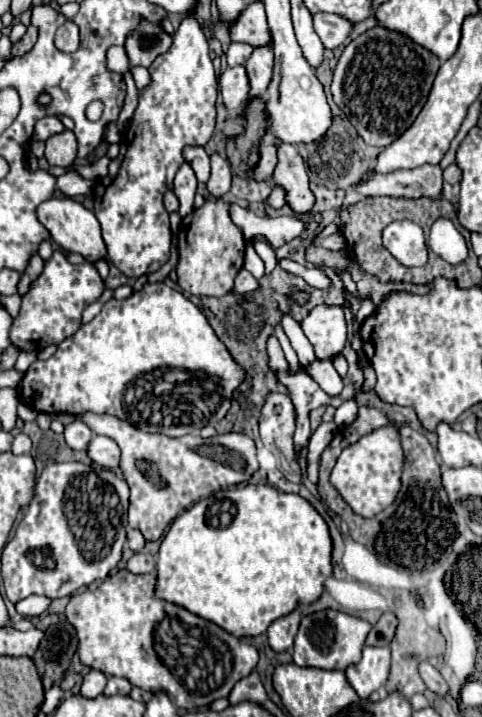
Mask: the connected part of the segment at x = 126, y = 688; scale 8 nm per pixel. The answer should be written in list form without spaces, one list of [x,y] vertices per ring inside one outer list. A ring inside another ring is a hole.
[[[108,678],[108,684],[104,688],[104,696],[114,696],[114,694],[130,694],[130,682],[126,678]]]

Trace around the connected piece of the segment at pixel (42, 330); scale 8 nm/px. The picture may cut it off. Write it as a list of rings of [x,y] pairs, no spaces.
[[[54,250],[52,258],[44,262],[42,274],[30,284],[28,294],[22,296],[20,314],[10,328],[10,342],[24,352],[40,352],[46,346],[58,346],[80,328],[84,308],[96,302],[104,288],[106,284],[92,262],[70,264],[64,252]]]

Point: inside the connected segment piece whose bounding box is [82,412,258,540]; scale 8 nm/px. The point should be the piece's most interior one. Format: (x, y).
(165, 475)

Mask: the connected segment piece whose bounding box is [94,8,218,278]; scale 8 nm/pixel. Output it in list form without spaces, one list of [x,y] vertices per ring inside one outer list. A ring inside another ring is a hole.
[[[196,8],[190,10],[180,22],[180,28],[174,34],[172,48],[152,62],[150,66],[152,84],[144,92],[140,92],[138,108],[132,116],[130,126],[122,134],[120,154],[116,160],[110,162],[110,174],[98,180],[94,188],[94,216],[102,226],[102,238],[108,248],[108,258],[128,278],[140,278],[142,274],[152,274],[168,262],[172,234],[168,212],[162,204],[162,196],[166,190],[172,188],[174,174],[184,162],[182,148],[188,144],[204,146],[214,132],[214,118],[216,118],[214,102],[218,94],[216,72],[208,56],[210,52],[208,40],[194,14]]]

